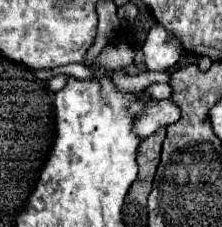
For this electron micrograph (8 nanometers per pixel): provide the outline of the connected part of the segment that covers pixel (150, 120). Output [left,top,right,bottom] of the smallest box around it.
[130,99,180,139]

